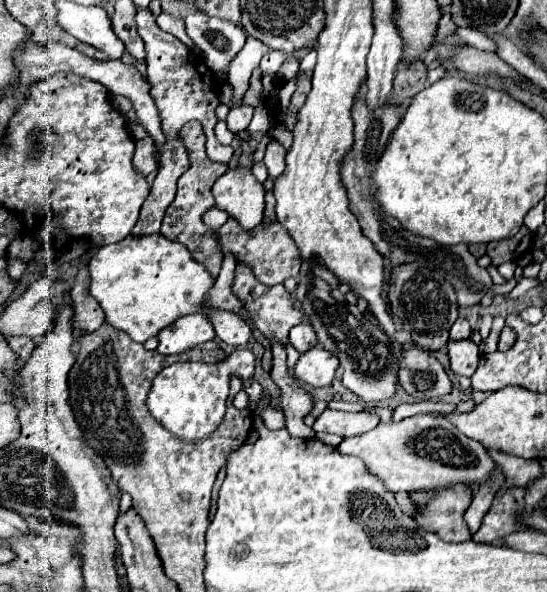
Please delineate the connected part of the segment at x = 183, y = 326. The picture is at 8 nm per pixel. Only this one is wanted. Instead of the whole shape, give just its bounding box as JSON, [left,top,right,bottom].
[158,314,214,356]

